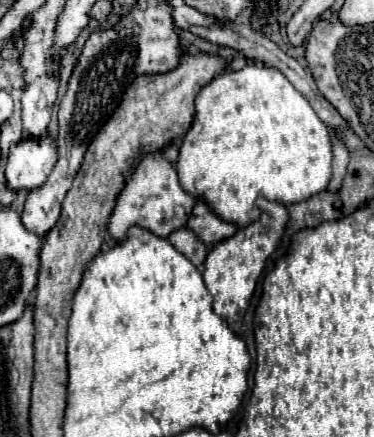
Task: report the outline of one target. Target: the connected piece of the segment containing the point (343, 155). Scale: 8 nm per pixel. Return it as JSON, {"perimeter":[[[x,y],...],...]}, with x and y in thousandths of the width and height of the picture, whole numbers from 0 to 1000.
{"perimeter":[[[885,309],[885,323],[890,323],[890,410],[880,419],[880,437],[896,442],[896,432],[917,423],[917,396],[928,396],[933,341],[917,332],[917,323],[901,309]]]}

